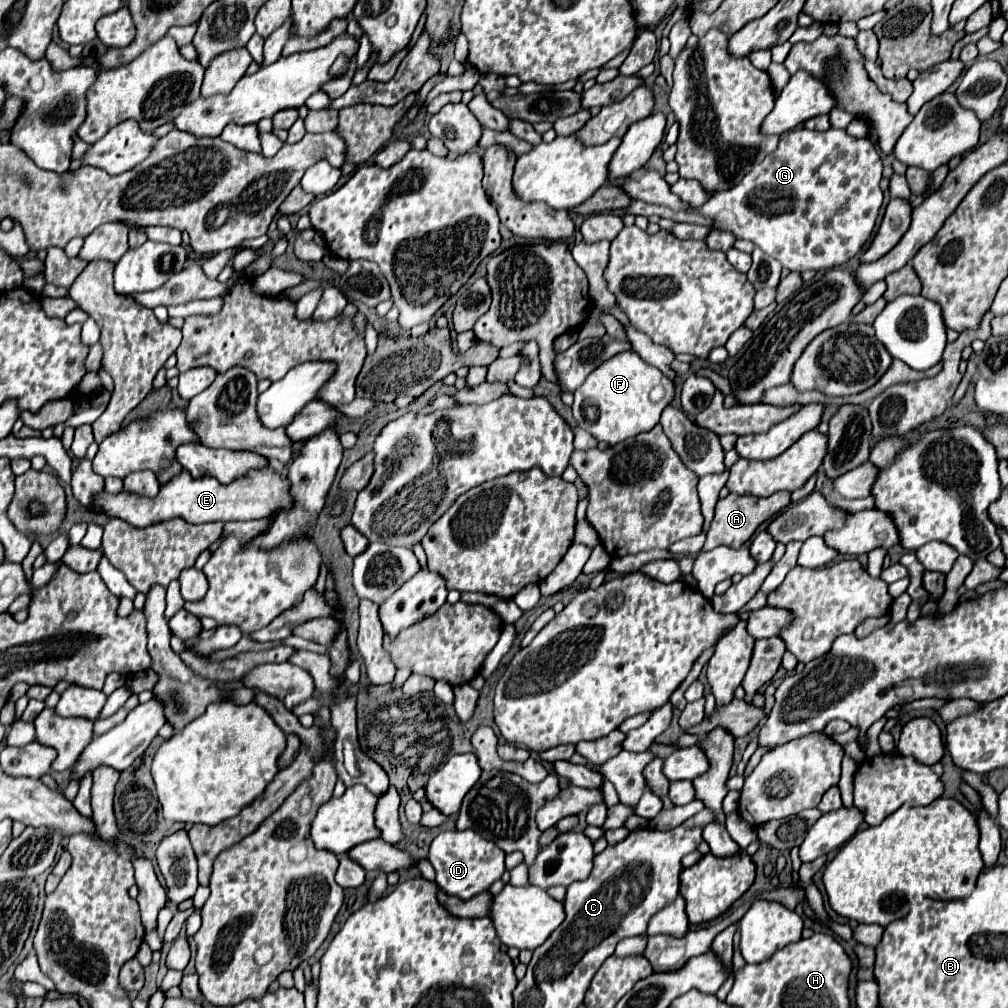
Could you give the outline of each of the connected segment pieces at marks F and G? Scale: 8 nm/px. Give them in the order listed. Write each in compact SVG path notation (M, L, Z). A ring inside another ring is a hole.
M635 351L617 353L613 359L607 359L597 371L591 371L585 383L575 391L573 417L577 425L589 431L597 441L605 441L609 445L621 443L633 435L653 429L659 423L661 411L673 401L675 383L665 377L657 367L645 363ZM655 385L663 385L667 389L667 397L659 403L649 399L649 393Z
M793 129L781 137L777 151L773 151L773 155L767 155L761 163L757 163L741 179L739 185L711 195L711 199L703 203L699 209L681 203L677 195L671 193L669 183L653 169L643 171L639 179L627 177L619 187L631 199L657 203L673 209L691 209L701 215L707 215L715 221L717 229L733 233L735 239L745 239L755 243L755 247L763 249L767 255L777 259L789 271L801 273L807 269L819 271L819 269L839 267L861 251L863 243L871 237L871 231L879 215L879 207L883 203L883 191L879 189L881 171L883 171L881 155L867 137L855 139L847 135L845 129L827 129L827 131Z

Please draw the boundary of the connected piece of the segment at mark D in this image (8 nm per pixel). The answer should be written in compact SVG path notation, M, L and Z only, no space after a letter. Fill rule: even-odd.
M443 831L439 833L429 849L429 861L435 867L437 873L437 885L457 899L471 899L477 893L483 893L489 889L489 885L497 879L501 879L505 871L505 853L493 845L491 841L479 837L475 831Z

